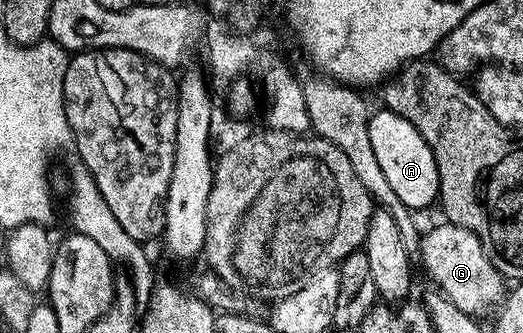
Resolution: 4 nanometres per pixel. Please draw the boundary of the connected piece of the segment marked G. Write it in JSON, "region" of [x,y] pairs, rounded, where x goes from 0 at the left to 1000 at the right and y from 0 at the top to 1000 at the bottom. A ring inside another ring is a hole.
{"region":[[[855,661],[843,670],[843,679],[830,682],[820,703],[816,694],[803,718],[801,760],[811,763],[811,811],[826,832],[824,856],[868,901],[883,937],[904,949],[939,946],[967,892],[964,826],[952,817],[952,805],[945,805],[906,697]]]}

